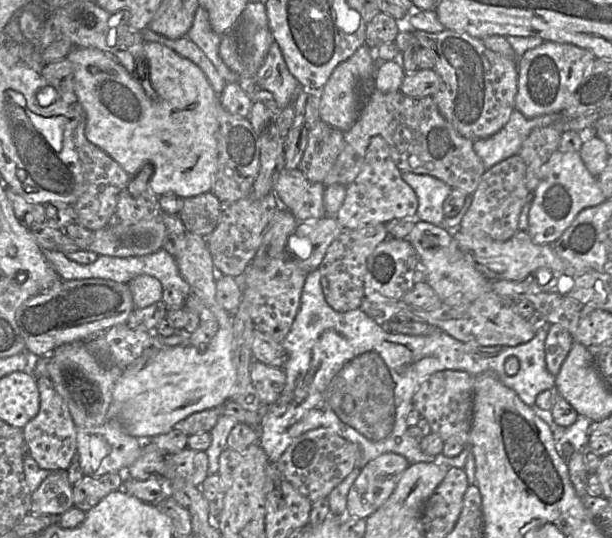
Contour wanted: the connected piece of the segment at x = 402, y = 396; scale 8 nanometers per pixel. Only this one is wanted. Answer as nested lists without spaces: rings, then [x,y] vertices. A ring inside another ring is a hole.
[[[316,269],[306,277],[300,307],[290,331],[281,343],[288,355],[282,367],[286,374],[286,384],[275,403],[263,406],[258,442],[272,463],[278,462],[297,437],[319,427],[331,429],[340,437],[357,444],[361,455],[356,462],[356,467],[327,497],[330,515],[347,517],[346,505],[349,490],[369,461],[389,452],[405,457],[409,464],[447,459],[442,453],[437,456],[425,454],[421,450],[420,442],[407,433],[406,419],[413,407],[412,398],[420,384],[431,374],[443,370],[462,371],[473,376],[493,373],[503,385],[512,389],[522,402],[531,407],[534,406],[536,396],[540,392],[554,390],[556,376],[548,372],[545,362],[544,345],[549,325],[551,324],[546,323],[530,341],[517,346],[482,346],[476,342],[462,342],[442,330],[427,336],[393,333],[377,324],[361,308],[337,312],[330,307],[322,290],[320,271]],[[508,357],[518,359],[519,368],[514,375],[508,375],[504,369],[504,363]]]

